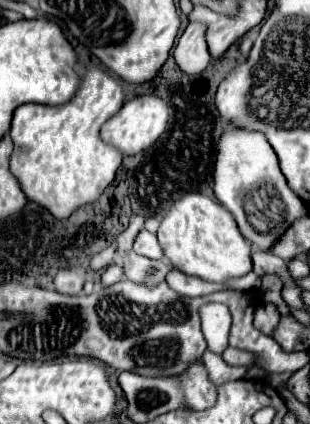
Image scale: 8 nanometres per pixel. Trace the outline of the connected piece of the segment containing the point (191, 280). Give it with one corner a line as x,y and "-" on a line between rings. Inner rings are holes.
173,268
167,274
167,284
177,294
183,294
183,296
203,296
203,294
211,294
211,292
223,290
221,284
211,284
211,282
205,282
205,280
201,280
197,276
187,276
177,268

